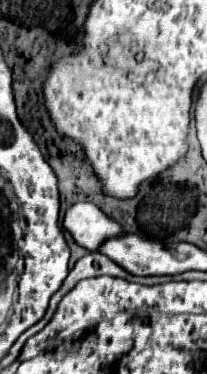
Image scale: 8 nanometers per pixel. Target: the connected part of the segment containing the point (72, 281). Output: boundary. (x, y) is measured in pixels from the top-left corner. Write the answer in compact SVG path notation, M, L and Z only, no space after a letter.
M91 252L87 256L83 256L81 260L77 260L77 264L71 268L69 276L65 278L63 286L53 294L51 302L49 302L49 310L57 306L57 302L83 278L91 278L91 276L117 276L129 282L137 282L137 284L155 284L155 276L133 276L127 270L123 270L121 266L117 266L113 260L109 260L105 254L99 252Z

